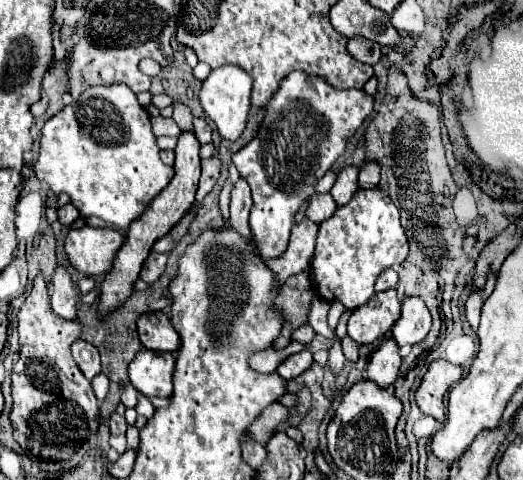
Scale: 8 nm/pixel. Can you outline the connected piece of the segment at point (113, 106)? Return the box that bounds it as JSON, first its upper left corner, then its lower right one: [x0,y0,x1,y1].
[35,84,175,236]

